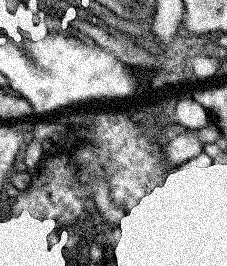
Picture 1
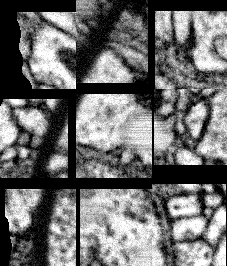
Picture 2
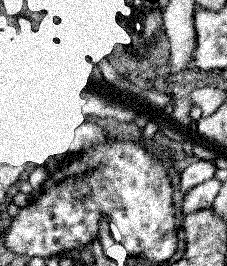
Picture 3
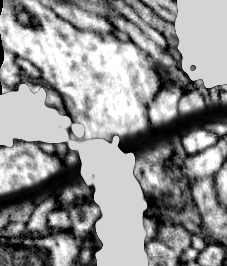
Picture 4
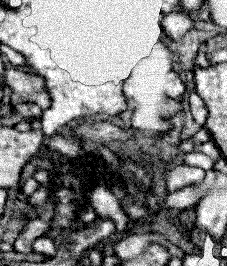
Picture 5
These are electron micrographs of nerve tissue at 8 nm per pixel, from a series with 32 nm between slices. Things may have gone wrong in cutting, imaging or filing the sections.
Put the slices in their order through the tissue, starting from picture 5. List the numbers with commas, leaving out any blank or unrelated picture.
5, 4, 1, 3, 2

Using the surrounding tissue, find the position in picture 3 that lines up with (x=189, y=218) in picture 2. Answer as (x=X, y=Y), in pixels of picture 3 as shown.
(x=206, y=183)

